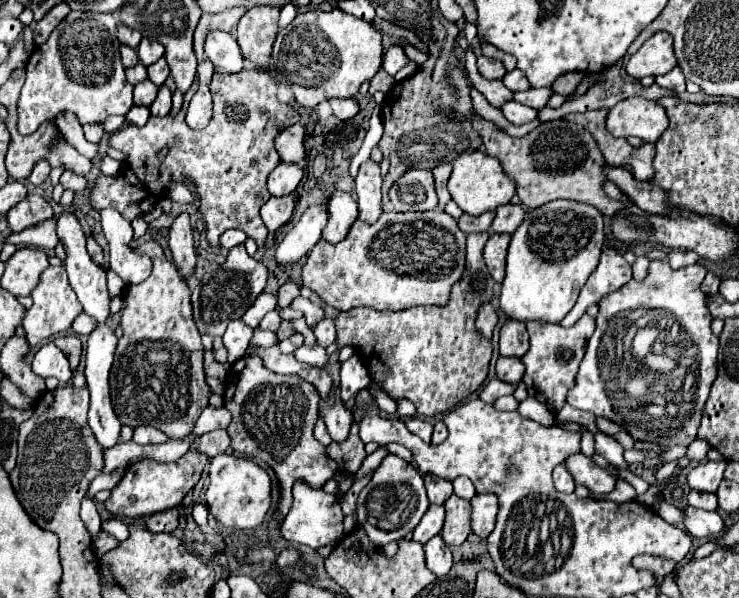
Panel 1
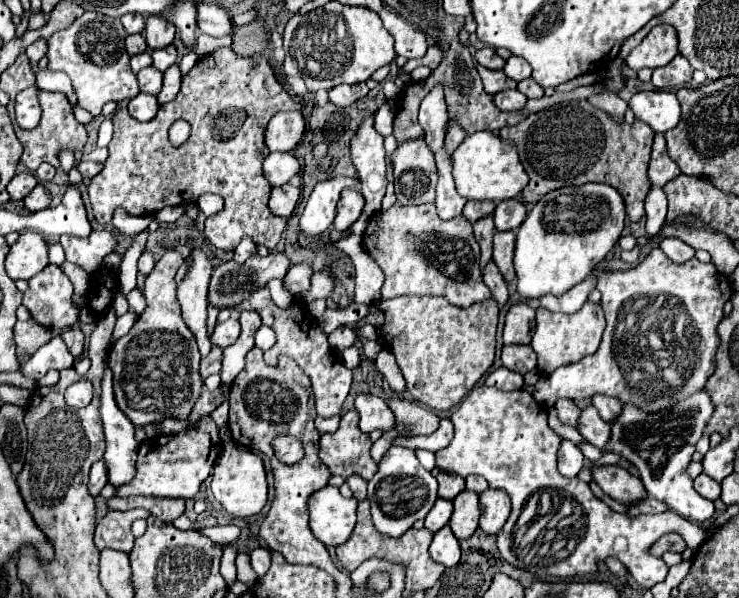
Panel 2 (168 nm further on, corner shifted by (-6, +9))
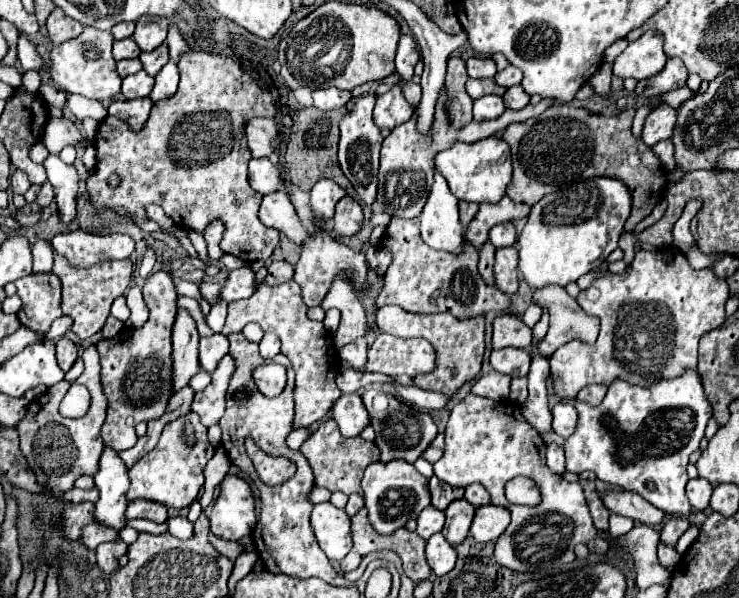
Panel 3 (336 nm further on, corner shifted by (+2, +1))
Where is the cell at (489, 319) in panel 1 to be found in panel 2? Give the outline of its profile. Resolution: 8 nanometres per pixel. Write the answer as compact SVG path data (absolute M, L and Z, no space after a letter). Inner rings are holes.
M489 261L483 269L483 281L485 285L491 289L493 297L499 301L499 307L503 307L507 303L507 283L503 279L503 275L499 273L497 265L493 261Z

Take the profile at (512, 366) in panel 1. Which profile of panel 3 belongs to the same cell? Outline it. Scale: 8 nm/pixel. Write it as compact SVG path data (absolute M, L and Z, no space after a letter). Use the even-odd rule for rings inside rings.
M499 349L491 353L491 367L509 377L525 377L531 357L525 349Z

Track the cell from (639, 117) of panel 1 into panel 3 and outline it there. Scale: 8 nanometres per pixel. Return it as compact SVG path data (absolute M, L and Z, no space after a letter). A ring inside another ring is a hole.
M659 105L655 107L647 119L645 119L645 125L643 125L643 133L641 133L641 139L651 147L655 145L657 141L663 141L663 139L669 139L671 133L673 133L673 127L675 127L675 119L677 119L677 111L669 105Z

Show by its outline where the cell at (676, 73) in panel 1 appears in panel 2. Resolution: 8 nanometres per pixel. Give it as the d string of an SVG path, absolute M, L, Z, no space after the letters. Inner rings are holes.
M677 55L669 65L653 69L651 83L657 89L671 89L691 83L693 79L693 67L689 67L689 61L683 55Z

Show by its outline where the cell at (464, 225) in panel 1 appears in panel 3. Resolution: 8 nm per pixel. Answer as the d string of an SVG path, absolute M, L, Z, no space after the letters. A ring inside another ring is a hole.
M459 203L459 219L463 227L471 223L471 219L477 215L477 209L479 209L479 203Z

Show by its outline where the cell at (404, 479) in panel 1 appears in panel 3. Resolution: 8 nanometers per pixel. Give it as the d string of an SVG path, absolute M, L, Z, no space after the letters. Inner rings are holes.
M393 459L387 463L377 461L369 465L365 469L361 487L365 497L365 509L369 513L369 523L379 535L393 535L397 529L405 527L409 519L417 519L417 515L431 503L427 479L403 459Z

